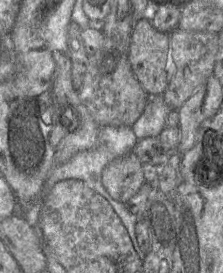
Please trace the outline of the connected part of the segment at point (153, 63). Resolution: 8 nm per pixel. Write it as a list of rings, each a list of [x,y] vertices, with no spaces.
[[[149,19],[135,22],[128,49],[132,71],[149,97],[163,94],[172,75],[169,33],[156,30]]]

